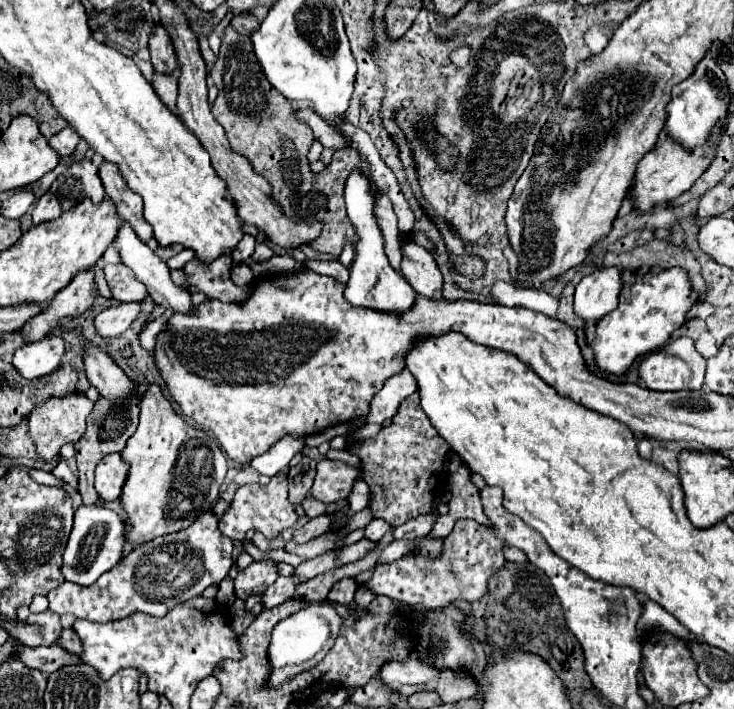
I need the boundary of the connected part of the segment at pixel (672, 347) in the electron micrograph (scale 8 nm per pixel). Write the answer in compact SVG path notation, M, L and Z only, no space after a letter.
M677 338L663 346L659 352L649 354L639 364L641 384L651 390L661 392L677 392L677 390L701 390L705 378L705 358L695 350L695 340L691 338Z

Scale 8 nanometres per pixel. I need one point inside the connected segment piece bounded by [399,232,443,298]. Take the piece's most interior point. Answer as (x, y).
(418, 266)

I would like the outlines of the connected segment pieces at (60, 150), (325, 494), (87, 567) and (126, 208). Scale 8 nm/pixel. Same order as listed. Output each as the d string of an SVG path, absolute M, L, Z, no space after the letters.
M65 128L65 130L57 132L57 134L49 140L49 144L51 144L51 148L53 148L61 158L67 158L67 156L71 156L71 154L75 152L79 140L81 140L81 138L79 138L79 134L75 134L75 130Z
M325 458L317 464L317 476L309 494L325 504L345 500L357 476L359 476L359 470L347 466L345 462Z
M81 506L75 512L75 524L65 548L61 572L67 582L89 586L123 558L123 546L125 522L113 510L107 510L103 506Z
M103 162L103 166L99 168L99 176L103 180L103 186L105 186L105 192L107 196L115 202L117 206L117 214L121 218L125 218L135 234L143 240L143 242L149 242L153 238L151 234L151 224L143 218L143 200L139 198L139 194L135 194L127 182L119 176L119 170L115 164L109 164L109 162Z

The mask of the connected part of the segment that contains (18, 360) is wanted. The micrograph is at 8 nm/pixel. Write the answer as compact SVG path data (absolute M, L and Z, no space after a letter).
M47 336L35 344L21 346L13 356L13 366L23 378L39 378L53 372L65 354L65 340L61 336Z

